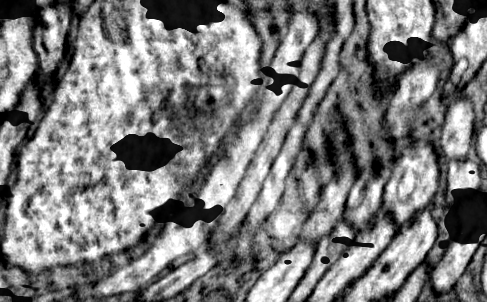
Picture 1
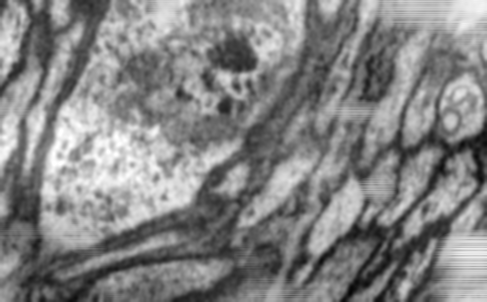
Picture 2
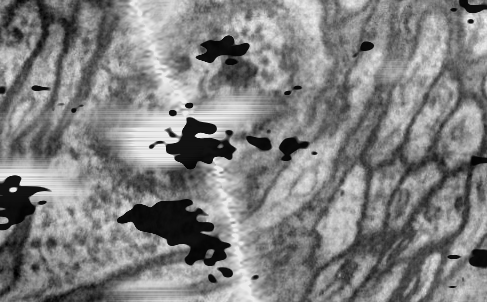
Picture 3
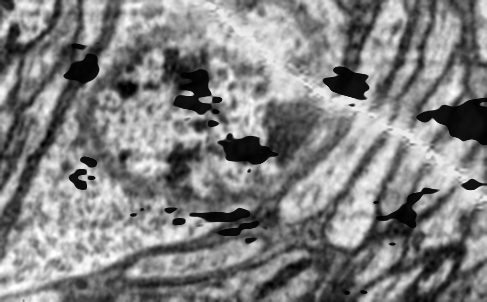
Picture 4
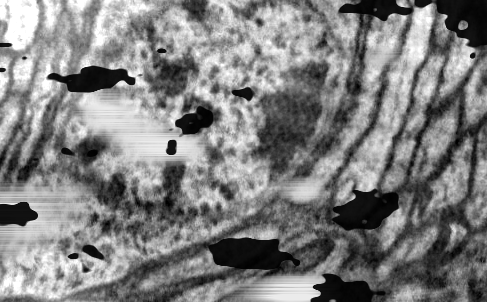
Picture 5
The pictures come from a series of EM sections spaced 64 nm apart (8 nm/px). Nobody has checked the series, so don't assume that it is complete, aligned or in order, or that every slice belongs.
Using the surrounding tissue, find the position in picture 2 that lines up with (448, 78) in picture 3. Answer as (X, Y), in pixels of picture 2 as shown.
(446, 39)

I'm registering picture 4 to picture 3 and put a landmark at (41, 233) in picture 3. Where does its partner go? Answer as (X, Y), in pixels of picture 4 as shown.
(40, 211)

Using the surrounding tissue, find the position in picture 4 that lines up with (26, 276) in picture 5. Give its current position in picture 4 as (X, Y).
(24, 261)

